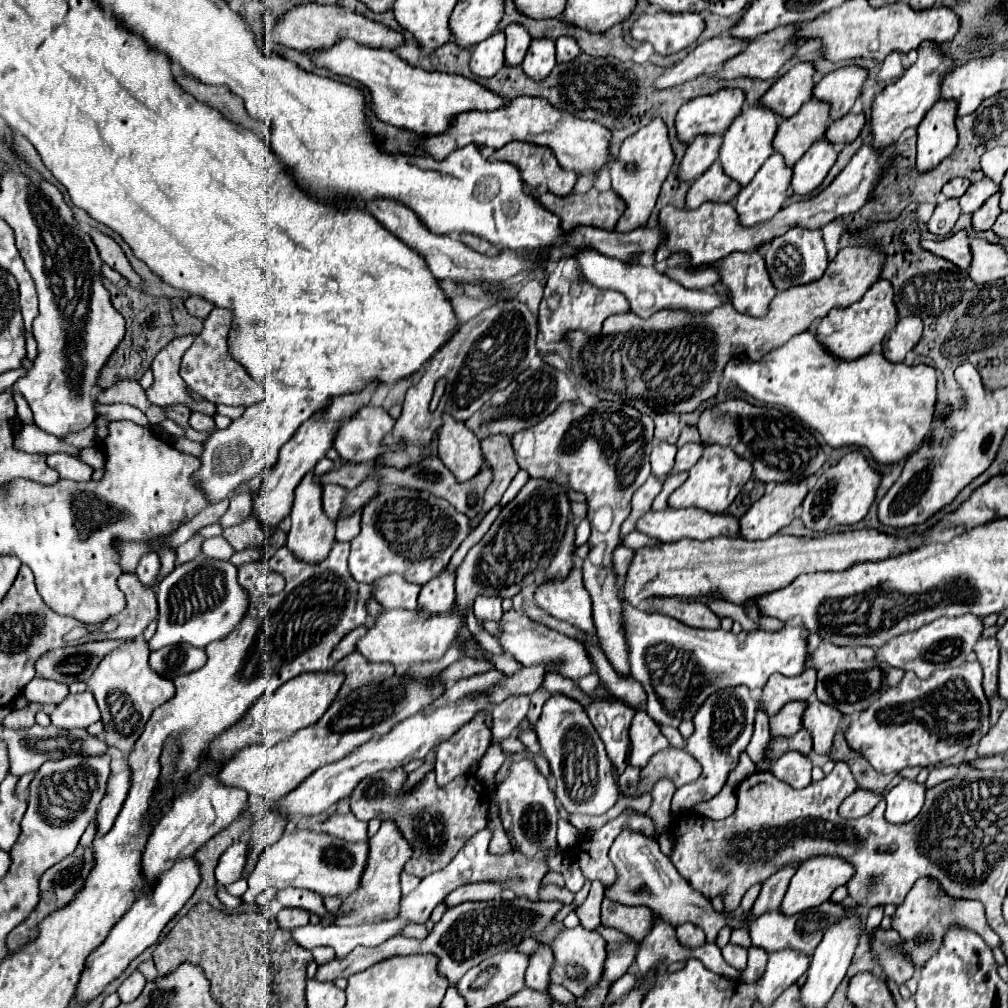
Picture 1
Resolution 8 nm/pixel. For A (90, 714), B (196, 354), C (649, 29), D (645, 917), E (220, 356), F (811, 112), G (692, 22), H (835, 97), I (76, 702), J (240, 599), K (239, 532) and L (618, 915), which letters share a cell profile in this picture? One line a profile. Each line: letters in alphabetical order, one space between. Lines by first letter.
A I
B E
C G
D L
F
H
J
K

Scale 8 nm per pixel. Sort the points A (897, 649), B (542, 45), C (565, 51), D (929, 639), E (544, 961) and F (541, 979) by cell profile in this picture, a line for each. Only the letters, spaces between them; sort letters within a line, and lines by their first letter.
A D
B
C
E F

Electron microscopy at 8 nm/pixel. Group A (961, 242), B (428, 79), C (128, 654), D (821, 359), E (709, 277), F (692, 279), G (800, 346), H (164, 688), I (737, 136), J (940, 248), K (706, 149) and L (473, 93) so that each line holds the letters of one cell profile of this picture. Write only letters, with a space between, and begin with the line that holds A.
A J
B L
C H
D G
E F
I
K

